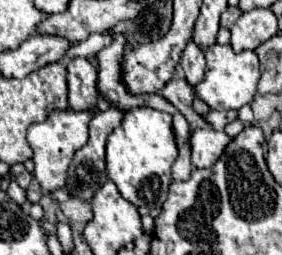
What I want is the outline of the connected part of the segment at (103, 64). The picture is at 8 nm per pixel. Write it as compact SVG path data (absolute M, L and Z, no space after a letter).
M114 32L112 44L102 48L96 54L98 60L98 92L106 96L106 90L112 90L116 100L116 108L126 112L134 108L134 96L128 92L126 84L122 82L122 60L124 60L124 50L128 48L126 36L122 32Z

